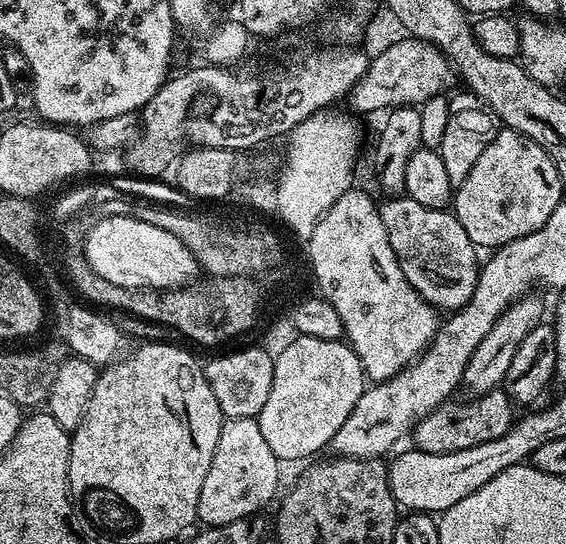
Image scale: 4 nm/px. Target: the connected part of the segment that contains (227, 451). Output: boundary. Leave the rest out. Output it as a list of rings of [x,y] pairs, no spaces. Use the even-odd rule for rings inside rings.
[[[226,418],[220,428],[220,440],[216,440],[216,452],[212,456],[208,476],[204,476],[204,488],[200,488],[198,522],[212,527],[227,526],[241,518],[249,519],[250,514],[269,504],[274,493],[279,493],[278,466],[280,467],[280,459],[264,441],[257,418]]]

